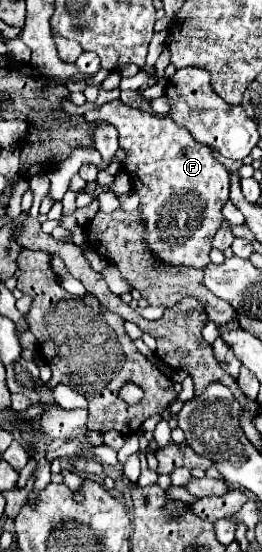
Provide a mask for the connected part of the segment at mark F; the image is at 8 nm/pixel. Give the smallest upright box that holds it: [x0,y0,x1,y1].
[85,101,229,269]

